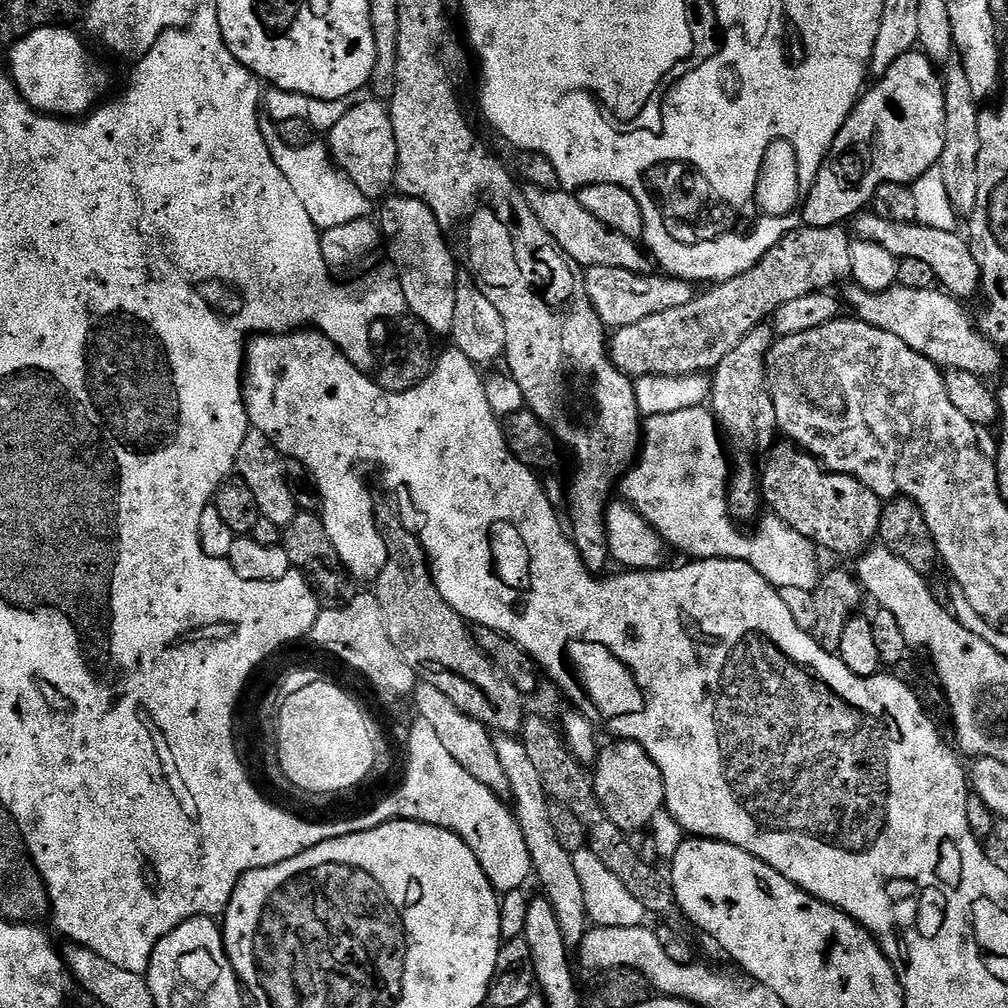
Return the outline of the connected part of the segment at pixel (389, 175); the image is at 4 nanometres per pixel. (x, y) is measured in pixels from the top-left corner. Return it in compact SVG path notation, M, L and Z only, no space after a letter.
M364 100L344 112L336 120L326 139L327 147L340 170L347 173L364 194L370 198L387 197L388 187L396 183L396 167L400 157L392 113L387 103Z

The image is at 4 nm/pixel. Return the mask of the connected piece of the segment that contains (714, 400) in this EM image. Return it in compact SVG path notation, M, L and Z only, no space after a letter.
M761 326L750 330L715 370L712 381L712 394L710 397L710 411L716 417L716 423L722 429L723 435L741 452L744 456L752 456L755 452L767 453L777 443L776 420L778 424L778 413L776 403L772 397L772 387L768 385L768 352L771 351L774 343L774 332L771 327Z

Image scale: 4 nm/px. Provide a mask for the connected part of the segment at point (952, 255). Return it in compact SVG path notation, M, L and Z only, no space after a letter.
M872 210L865 211L863 214L855 217L856 224L855 235L860 240L874 242L881 245L886 250L890 250L901 261L918 258L927 262L934 268L938 281L951 295L957 298L972 296L982 284L982 269L977 256L966 241L960 237L959 231L947 232L946 230L932 229L930 226L922 223L900 224L896 220L888 219L887 215L879 214L875 216Z

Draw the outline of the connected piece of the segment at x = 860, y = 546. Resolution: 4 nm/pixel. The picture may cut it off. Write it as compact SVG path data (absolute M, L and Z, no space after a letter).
M777 443L771 449L767 457L768 466L762 470L762 486L766 491L767 503L768 500L772 503L771 511L821 549L829 548L840 556L853 558L869 551L873 543L871 540L874 538L876 540L880 536L880 522L884 518L881 497L871 492L862 481L855 480L852 476L843 476L840 472L829 472L811 453L804 451L795 443L787 443Z

